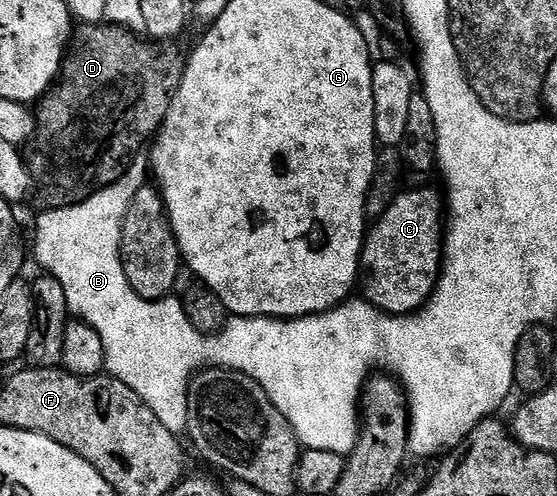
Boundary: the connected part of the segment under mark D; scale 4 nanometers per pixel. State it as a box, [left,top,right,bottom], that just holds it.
[34,22,186,209]

